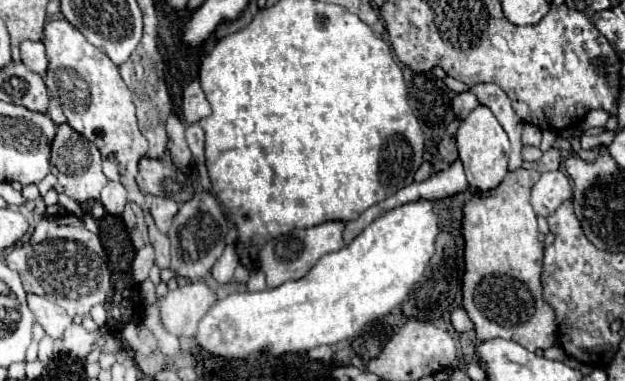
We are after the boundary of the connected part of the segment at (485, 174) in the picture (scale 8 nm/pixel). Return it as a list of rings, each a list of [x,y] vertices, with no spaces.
[[[477,106],[459,126],[457,130],[457,150],[459,150],[459,158],[467,170],[467,178],[469,184],[477,190],[491,190],[497,184],[501,184],[501,180],[507,174],[507,162],[509,162],[509,154],[511,154],[511,144],[507,138],[507,132],[503,130],[503,126],[497,122],[495,114],[487,108],[487,106]]]

